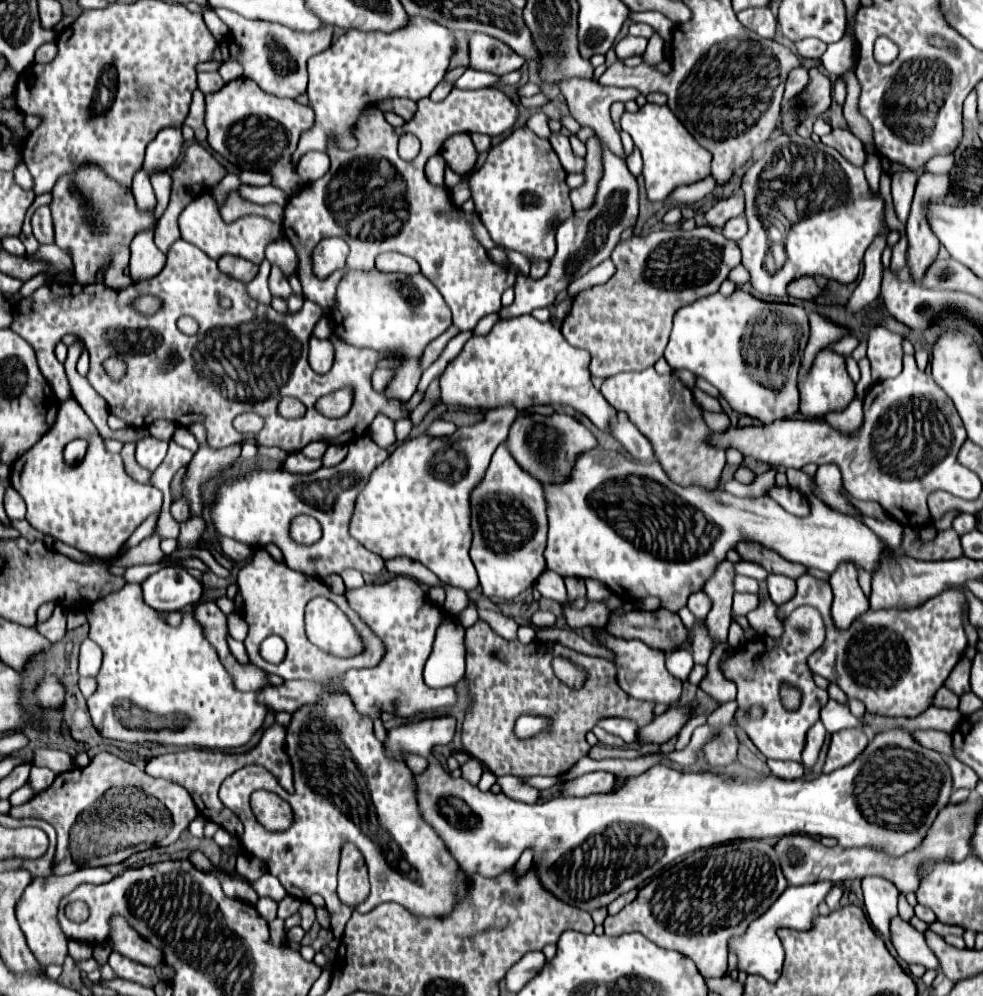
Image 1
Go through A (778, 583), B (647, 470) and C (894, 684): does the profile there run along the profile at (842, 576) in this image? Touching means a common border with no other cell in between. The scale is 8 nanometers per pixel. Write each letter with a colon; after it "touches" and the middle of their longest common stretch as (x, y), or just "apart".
A: apart
B: touches (843, 562)
C: touches (831, 611)

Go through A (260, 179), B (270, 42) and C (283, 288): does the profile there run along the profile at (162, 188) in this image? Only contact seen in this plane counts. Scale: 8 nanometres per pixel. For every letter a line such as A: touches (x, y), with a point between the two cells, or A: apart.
A: apart
B: apart
C: apart

